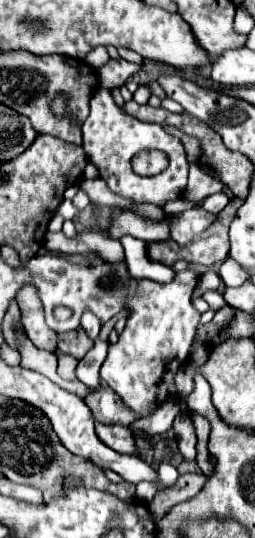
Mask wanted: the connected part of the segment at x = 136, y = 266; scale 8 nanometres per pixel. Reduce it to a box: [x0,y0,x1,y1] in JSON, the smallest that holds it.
[120,235,190,281]

